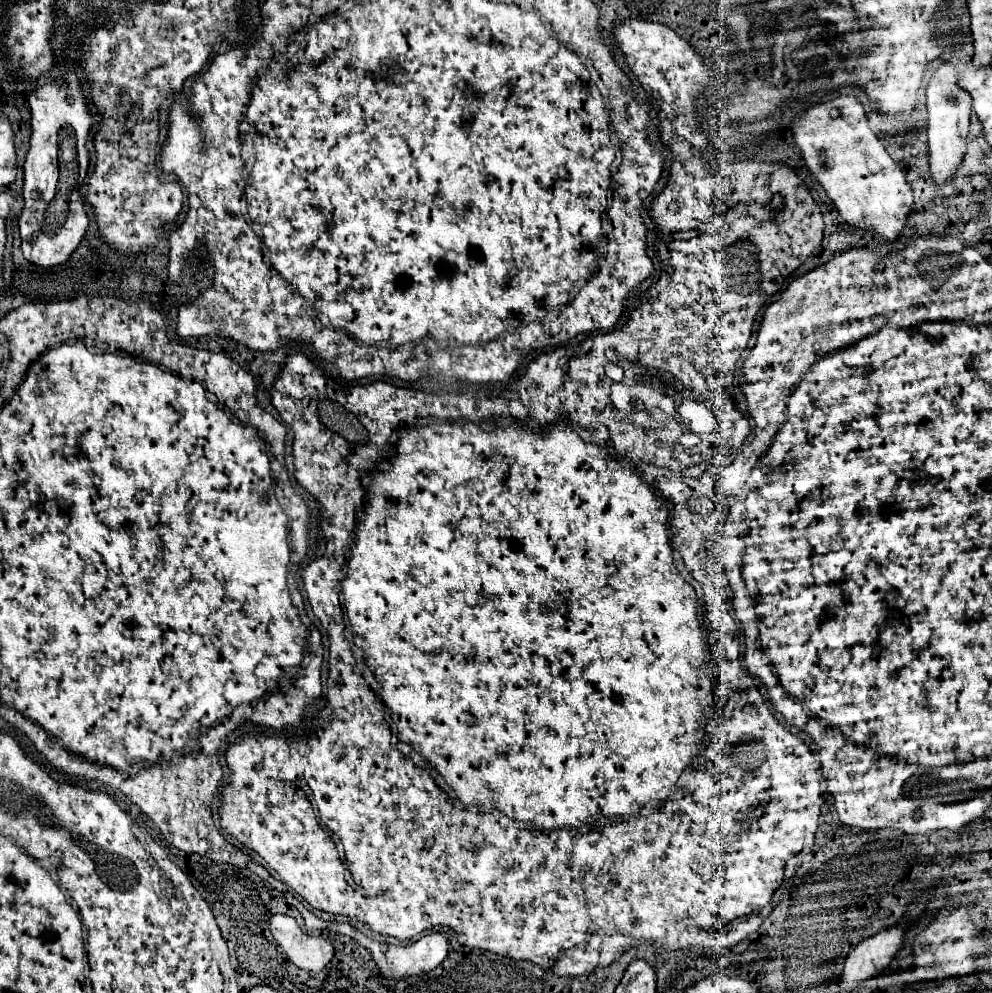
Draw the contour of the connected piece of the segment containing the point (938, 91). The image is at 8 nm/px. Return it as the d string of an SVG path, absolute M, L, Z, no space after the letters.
M942 62L932 74L926 86L926 108L928 108L928 146L930 146L930 172L934 182L944 184L950 180L962 162L966 152L966 134L972 112L972 98L956 86L956 68L950 62Z

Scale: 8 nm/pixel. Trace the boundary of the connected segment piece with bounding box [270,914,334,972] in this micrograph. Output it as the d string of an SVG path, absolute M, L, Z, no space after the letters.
M274 914L270 918L270 932L288 954L288 960L298 968L320 972L334 956L334 948L328 940L304 932L290 916Z

